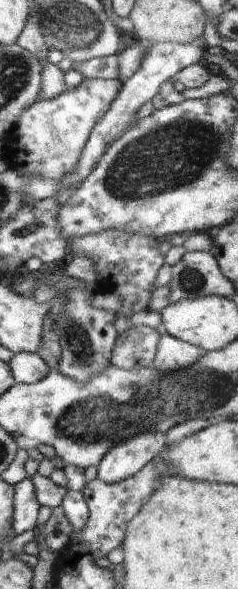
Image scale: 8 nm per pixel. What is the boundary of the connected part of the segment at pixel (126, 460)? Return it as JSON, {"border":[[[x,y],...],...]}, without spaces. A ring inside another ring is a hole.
{"border":[[[146,432],[121,441],[104,454],[96,466],[96,478],[116,483],[138,473],[164,451],[165,439],[164,432]]]}

